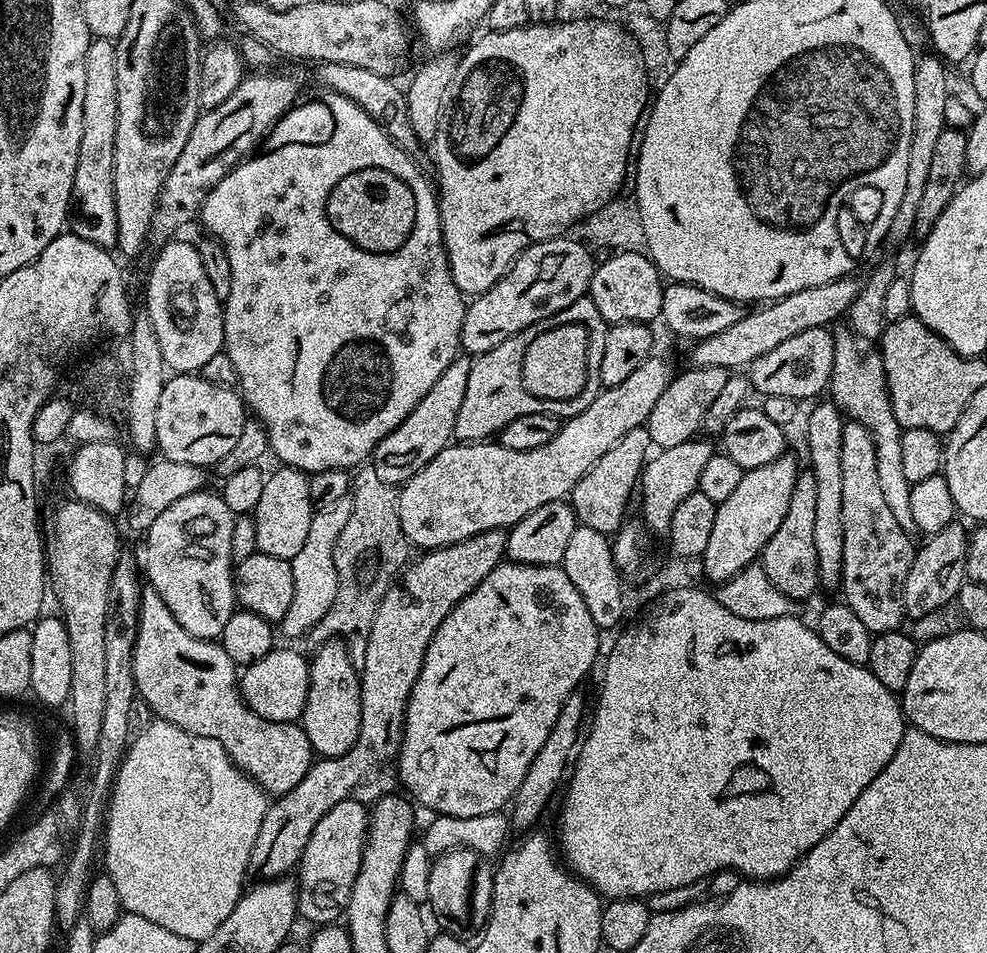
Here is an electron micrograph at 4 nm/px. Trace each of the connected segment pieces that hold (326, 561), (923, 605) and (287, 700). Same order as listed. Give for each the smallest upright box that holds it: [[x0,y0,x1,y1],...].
[[278,498,352,640],[902,522,969,621],[239,647,310,724]]

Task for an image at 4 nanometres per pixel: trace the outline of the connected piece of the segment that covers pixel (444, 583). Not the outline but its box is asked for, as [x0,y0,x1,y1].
[248,528,507,882]

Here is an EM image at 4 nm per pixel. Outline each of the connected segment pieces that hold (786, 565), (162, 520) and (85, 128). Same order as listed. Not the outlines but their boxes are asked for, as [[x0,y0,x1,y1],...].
[[758,471,821,602],[142,490,238,641],[72,39,118,249]]

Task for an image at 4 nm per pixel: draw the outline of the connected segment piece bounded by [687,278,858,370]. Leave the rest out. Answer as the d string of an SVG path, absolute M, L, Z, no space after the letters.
M845 278L826 282L822 286L798 290L794 294L786 294L780 300L745 311L744 317L735 322L734 326L729 326L712 337L695 341L691 345L692 353L689 354L687 363L693 368L718 366L729 370L747 369L762 354L767 354L769 350L774 350L774 346L786 342L786 338L794 338L794 334L802 334L802 330L828 328L839 316L840 319L847 317L848 307L854 302L858 291L858 284L854 281L855 279Z

